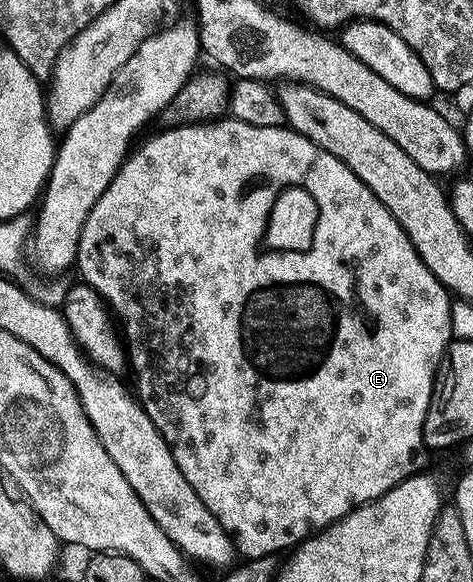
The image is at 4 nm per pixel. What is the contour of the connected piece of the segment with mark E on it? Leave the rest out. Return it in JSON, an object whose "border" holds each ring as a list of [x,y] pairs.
{"border":[[[220,118],[206,122],[176,124],[174,127],[164,127],[162,131],[156,136],[149,137],[139,149],[136,147],[128,155],[123,165],[117,170],[113,182],[109,182],[105,194],[101,194],[93,210],[89,210],[89,218],[85,218],[85,226],[81,230],[74,267],[79,268],[80,274],[83,275],[80,276],[82,283],[88,284],[107,305],[121,333],[121,340],[125,345],[125,356],[129,361],[129,368],[135,371],[135,384],[139,387],[137,399],[142,404],[145,414],[149,414],[153,426],[157,426],[161,438],[165,438],[177,466],[181,466],[181,474],[185,474],[189,486],[197,490],[197,498],[205,502],[209,514],[213,514],[213,518],[217,518],[217,522],[221,522],[221,526],[227,531],[238,555],[252,560],[262,556],[275,556],[283,551],[286,553],[294,549],[296,544],[303,543],[316,530],[335,523],[342,516],[348,516],[354,508],[359,508],[362,504],[367,504],[381,494],[393,490],[402,480],[416,471],[415,459],[418,458],[419,452],[424,451],[423,423],[425,414],[429,410],[431,392],[435,389],[435,374],[439,371],[439,361],[443,358],[443,352],[453,339],[451,334],[453,300],[447,289],[443,287],[443,283],[431,273],[429,266],[421,262],[413,242],[409,242],[405,230],[401,230],[397,218],[389,214],[389,210],[379,201],[377,194],[373,194],[373,190],[369,190],[369,186],[365,186],[365,182],[361,182],[361,178],[357,178],[357,174],[353,174],[353,170],[349,170],[349,166],[345,166],[341,158],[333,158],[329,150],[321,150],[321,146],[309,142],[309,138],[293,131],[290,126],[270,128],[269,126],[253,126],[249,122],[241,122],[234,118]]]}

